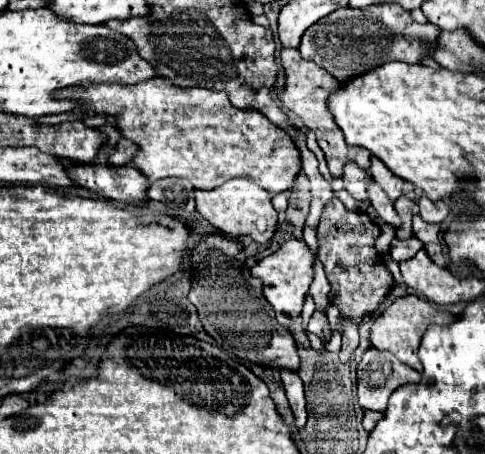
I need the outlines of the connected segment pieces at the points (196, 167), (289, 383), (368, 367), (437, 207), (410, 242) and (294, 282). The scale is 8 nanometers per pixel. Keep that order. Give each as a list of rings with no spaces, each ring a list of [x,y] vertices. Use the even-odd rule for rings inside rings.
[[[152,78],[135,85],[107,83],[103,93],[108,95],[108,100],[103,100],[103,109],[109,109],[103,115],[116,118],[120,136],[132,140],[138,146],[138,152],[132,158],[132,166],[136,166],[150,182],[176,176],[194,180],[196,188],[200,190],[210,190],[230,178],[248,176],[262,182],[270,192],[284,192],[292,188],[294,176],[300,172],[300,152],[288,134],[274,126],[258,110],[240,110],[232,106],[226,92],[214,92],[208,88],[178,88],[168,80]]]
[[[280,370],[282,382],[284,382],[284,390],[290,402],[290,408],[294,412],[296,418],[296,426],[302,428],[306,424],[306,402],[304,402],[304,384],[300,380],[300,376],[296,372],[290,370]]]
[[[368,348],[358,364],[358,402],[364,410],[384,412],[392,390],[418,380],[420,372],[402,364],[394,354]]]
[[[420,196],[418,198],[418,206],[420,206],[420,218],[432,224],[442,222],[448,216],[448,206],[444,202],[430,202],[430,198]]]
[[[394,238],[392,240],[392,246],[390,246],[390,256],[396,260],[396,262],[402,262],[402,260],[408,260],[412,258],[418,250],[422,248],[422,242],[418,238],[408,238],[408,240],[398,240]]]
[[[288,240],[274,254],[262,258],[258,264],[250,268],[250,274],[262,280],[262,294],[274,308],[276,320],[282,326],[288,326],[302,312],[302,302],[312,282],[312,264],[314,264],[314,254],[308,250],[308,246],[302,240]]]

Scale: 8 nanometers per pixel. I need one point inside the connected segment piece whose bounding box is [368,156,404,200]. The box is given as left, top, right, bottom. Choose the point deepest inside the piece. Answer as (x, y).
(391, 184)

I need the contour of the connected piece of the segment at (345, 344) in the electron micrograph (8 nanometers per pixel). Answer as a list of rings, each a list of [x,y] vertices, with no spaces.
[[[340,318],[340,328],[342,328],[342,350],[340,350],[340,360],[350,362],[354,348],[358,346],[358,324],[350,318]]]

